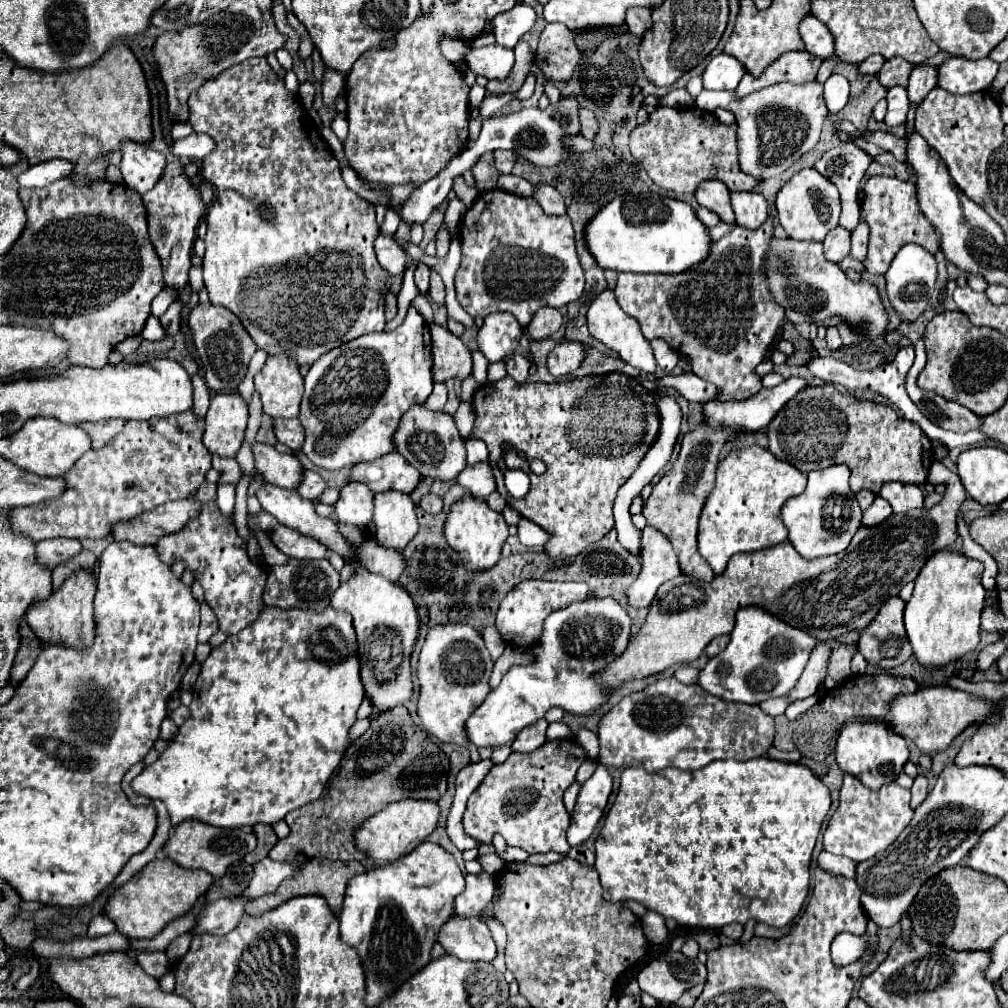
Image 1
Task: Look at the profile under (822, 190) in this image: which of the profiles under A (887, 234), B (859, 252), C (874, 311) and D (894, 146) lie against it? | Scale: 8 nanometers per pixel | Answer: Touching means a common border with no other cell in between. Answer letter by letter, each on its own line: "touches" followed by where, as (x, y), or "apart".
A: apart
B: apart
C: touches (804, 240)
D: apart

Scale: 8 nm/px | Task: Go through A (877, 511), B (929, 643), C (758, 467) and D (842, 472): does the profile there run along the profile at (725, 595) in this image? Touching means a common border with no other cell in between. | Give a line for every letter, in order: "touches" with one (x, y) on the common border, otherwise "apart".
A: touches (878, 524)
B: touches (927, 559)
C: touches (748, 552)
D: touches (821, 556)

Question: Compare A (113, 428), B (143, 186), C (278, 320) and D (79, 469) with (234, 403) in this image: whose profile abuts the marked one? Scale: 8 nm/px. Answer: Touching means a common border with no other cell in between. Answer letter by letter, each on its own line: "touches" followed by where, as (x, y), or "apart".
A: apart
B: apart
C: apart
D: touches (202, 438)

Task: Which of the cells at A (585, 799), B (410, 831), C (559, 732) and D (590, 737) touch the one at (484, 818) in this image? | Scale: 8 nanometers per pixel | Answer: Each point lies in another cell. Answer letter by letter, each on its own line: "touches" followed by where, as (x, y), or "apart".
A: touches (567, 831)
B: apart
C: touches (557, 739)
D: touches (582, 747)

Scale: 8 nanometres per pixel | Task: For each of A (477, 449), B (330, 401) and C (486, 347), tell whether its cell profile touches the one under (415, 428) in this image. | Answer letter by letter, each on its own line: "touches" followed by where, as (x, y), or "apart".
A: touches (466, 452)
B: touches (399, 421)
C: apart

